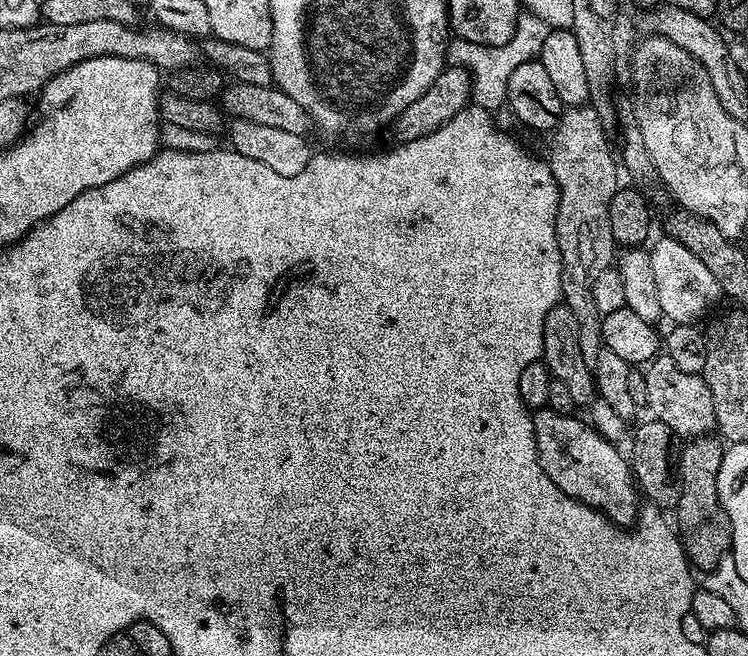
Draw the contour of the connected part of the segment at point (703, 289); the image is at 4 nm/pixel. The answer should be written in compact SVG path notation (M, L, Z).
M663 238L656 245L651 245L652 265L654 266L654 283L658 286L658 302L661 313L669 316L672 324L690 324L699 321L699 316L715 302L722 293L714 274L702 266L702 262L682 242Z

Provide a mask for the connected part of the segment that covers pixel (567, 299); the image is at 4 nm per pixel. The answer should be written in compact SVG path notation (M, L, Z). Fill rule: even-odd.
M572 106L565 111L560 127L555 129L552 140L550 167L560 191L556 215L558 250L562 254L562 302L578 322L578 344L586 366L598 362L602 347L602 319L598 306L594 306L594 282L602 270L613 267L618 252L616 240L610 230L610 198L614 198L618 181L618 160L612 157L605 125L595 108Z

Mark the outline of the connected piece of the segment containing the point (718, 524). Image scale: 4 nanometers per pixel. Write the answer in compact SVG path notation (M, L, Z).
M716 434L694 436L678 452L680 497L674 509L674 527L684 544L684 552L695 569L711 570L725 559L732 547L730 518L718 498L718 470L722 467L725 441Z

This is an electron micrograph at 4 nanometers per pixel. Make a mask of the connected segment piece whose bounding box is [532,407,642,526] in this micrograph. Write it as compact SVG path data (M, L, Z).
M549 407L539 409L533 415L532 429L542 470L550 482L554 482L554 486L558 486L558 490L570 498L604 513L617 526L631 525L637 519L642 501L636 477L632 474L632 465L625 453L623 456L606 437L599 436L578 417L576 414L567 416L555 412Z

